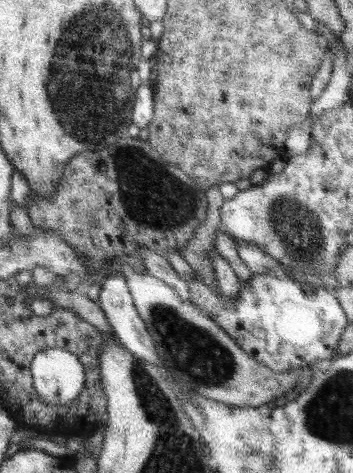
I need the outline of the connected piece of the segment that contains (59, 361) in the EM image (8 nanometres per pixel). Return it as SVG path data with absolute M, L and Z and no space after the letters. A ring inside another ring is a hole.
M63 348L36 353L31 361L34 390L50 407L62 407L84 388L85 371L74 353Z

